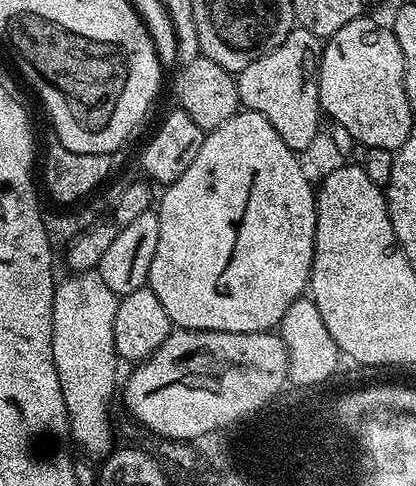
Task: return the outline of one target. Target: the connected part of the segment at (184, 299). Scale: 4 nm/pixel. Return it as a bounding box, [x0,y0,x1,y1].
[148,111,316,333]

